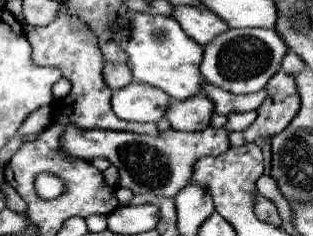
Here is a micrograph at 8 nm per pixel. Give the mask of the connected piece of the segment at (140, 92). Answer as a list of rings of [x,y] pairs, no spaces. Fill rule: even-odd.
[[[132,82],[114,90],[110,102],[114,114],[122,120],[158,122],[170,104],[170,96],[150,84]]]

